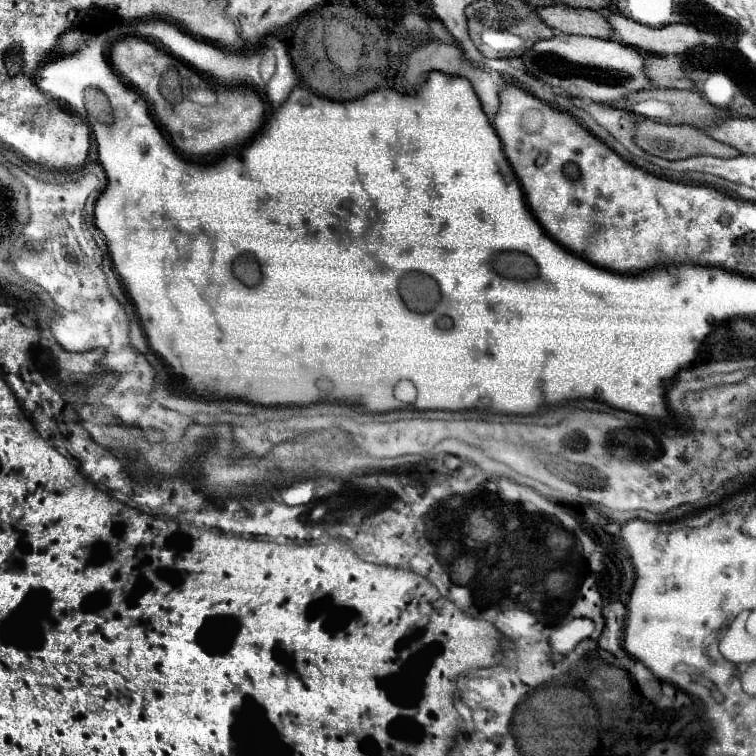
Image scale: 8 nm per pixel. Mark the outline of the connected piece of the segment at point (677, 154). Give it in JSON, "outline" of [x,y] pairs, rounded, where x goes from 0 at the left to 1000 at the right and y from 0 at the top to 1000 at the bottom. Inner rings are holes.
{"outline":[[[858,157],[843,160],[840,187],[856,202],[877,208],[877,210],[909,210],[909,208],[919,208],[919,205],[940,205],[940,208],[962,210],[962,208],[980,205],[975,197],[967,197],[964,192],[956,192],[954,187],[935,181],[935,176],[930,176],[930,171],[911,168],[911,165],[880,165],[880,163],[869,163],[869,160],[858,160]]]}

